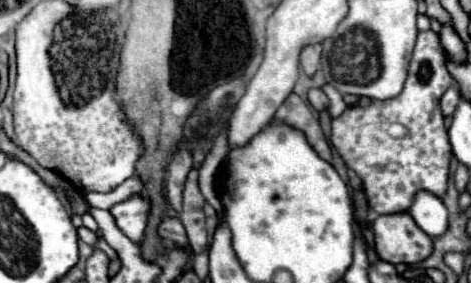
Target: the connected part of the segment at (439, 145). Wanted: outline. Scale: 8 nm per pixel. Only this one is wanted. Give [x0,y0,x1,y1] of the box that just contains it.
[330,30,454,212]

